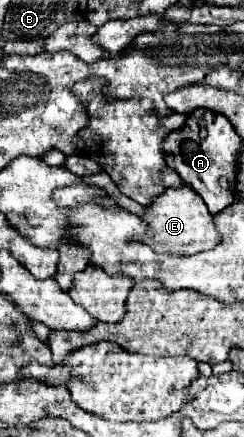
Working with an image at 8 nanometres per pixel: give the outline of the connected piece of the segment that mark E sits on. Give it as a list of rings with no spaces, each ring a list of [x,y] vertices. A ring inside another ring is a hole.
[[[181,184],[179,188],[167,188],[159,198],[153,200],[151,206],[145,208],[141,218],[153,228],[151,234],[147,236],[147,244],[151,244],[157,252],[171,252],[185,256],[211,250],[221,242],[213,216],[209,216],[209,210],[199,198],[199,194],[187,184]]]

